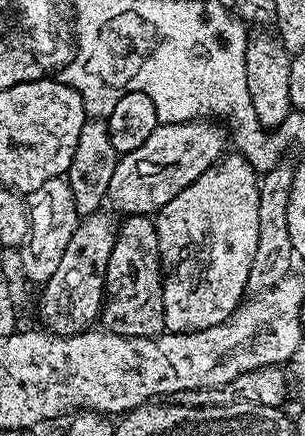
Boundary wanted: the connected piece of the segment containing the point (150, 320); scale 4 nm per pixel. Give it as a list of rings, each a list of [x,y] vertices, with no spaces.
[[[129,214],[118,223],[107,265],[105,294],[101,322],[106,329],[126,338],[155,338],[164,333],[163,263],[159,261],[159,237],[154,217]]]

